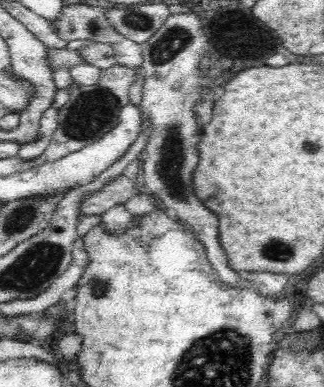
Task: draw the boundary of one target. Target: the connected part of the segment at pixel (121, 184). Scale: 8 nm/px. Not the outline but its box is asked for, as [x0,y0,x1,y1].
[79,175,136,219]

